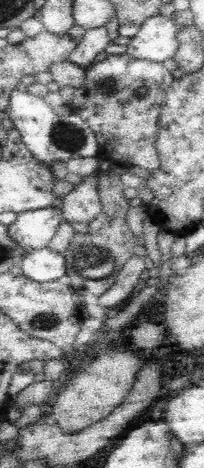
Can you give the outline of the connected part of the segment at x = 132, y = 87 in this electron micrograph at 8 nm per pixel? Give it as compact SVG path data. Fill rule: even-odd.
M109 54L98 63L92 63L85 69L85 79L81 87L74 89L72 101L69 103L71 113L77 114L87 122L95 132L99 142L100 156L108 158L115 164L122 166L139 166L149 172L161 167L161 158L155 148L157 131L159 131L159 116L165 101L167 87L173 83L172 71L167 70L162 63L150 62L143 59L133 59L129 54ZM139 87L146 87L149 93L144 98L137 98L135 91Z

